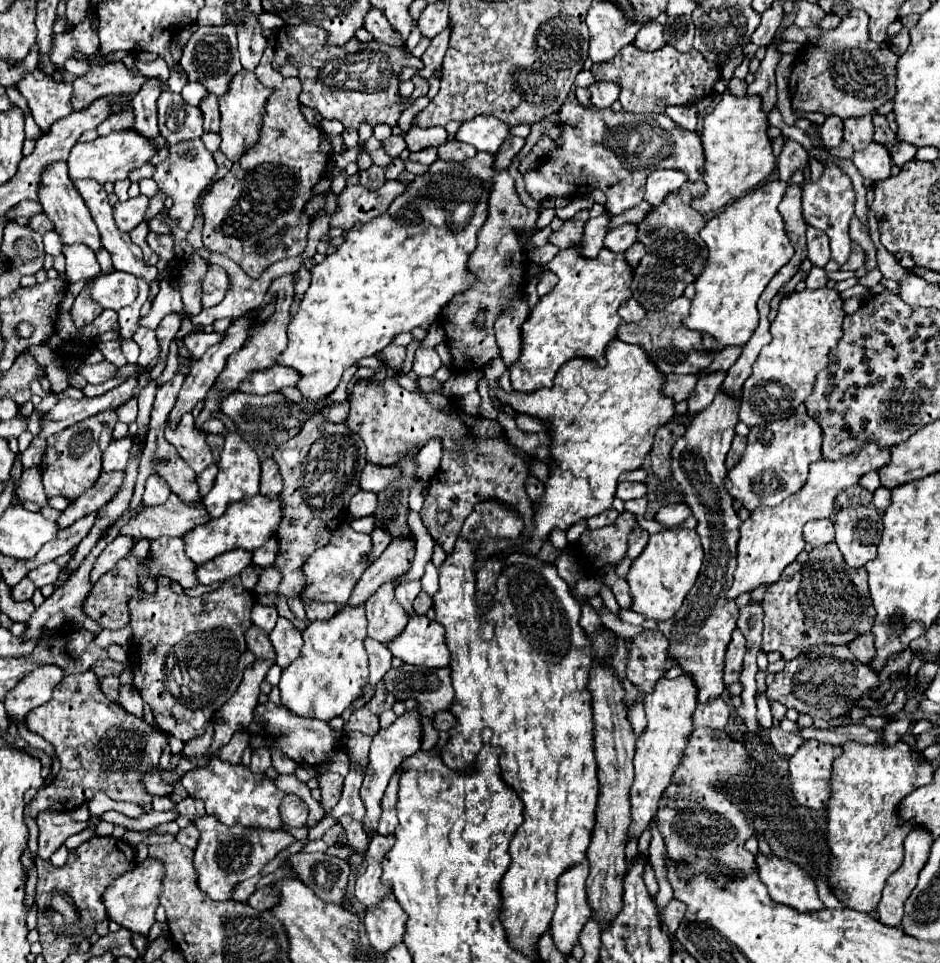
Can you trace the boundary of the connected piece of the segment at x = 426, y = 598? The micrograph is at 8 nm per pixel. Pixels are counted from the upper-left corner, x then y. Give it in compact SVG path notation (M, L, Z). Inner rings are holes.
M420 591L418 597L414 599L414 611L416 611L418 615L426 615L426 611L428 611L430 607L432 607L432 597L430 597L428 593Z

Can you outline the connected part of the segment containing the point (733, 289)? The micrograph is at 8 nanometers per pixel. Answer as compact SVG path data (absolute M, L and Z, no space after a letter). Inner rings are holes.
M797 171L788 183L780 179L766 181L758 189L728 205L700 231L700 237L708 245L710 257L706 269L694 283L696 297L690 307L690 317L684 319L688 329L704 333L704 341L698 345L700 351L744 345L754 333L754 327L758 327L756 301L770 279L794 255L794 245L788 237L786 223L778 213L778 205L786 195L786 187L800 185L802 181L804 174L801 171Z

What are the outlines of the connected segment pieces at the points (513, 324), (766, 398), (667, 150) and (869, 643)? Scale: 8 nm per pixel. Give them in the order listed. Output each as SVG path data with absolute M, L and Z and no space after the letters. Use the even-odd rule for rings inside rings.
M516 299L510 309L506 309L498 321L494 323L498 347L500 347L500 357L504 359L506 367L514 363L522 351L522 323L528 319L528 303L526 299Z
M802 289L786 295L770 329L772 343L762 349L752 375L744 383L740 421L756 427L794 415L796 407L810 395L818 371L828 365L828 351L842 337L844 317L844 301L836 289Z
M574 93L566 97L566 103L560 107L560 127L562 135L556 141L558 151L550 153L536 171L528 171L524 175L526 191L536 199L542 201L546 197L568 197L572 195L570 185L574 187L576 193L590 193L594 187L602 189L606 195L606 209L612 215L618 215L644 199L644 185L646 177L656 171L656 169L676 169L686 173L688 181L702 181L702 141L698 139L698 133L684 131L678 127L668 115L652 115L652 113L628 113L628 111L618 111L614 113L612 109L598 109L598 107L582 107L576 99Z
M864 635L864 637L858 637L854 639L850 645L850 651L858 657L858 661L862 663L870 663L874 657L876 657L876 647L874 647L874 635Z

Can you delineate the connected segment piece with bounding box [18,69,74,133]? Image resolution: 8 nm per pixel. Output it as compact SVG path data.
M40 69L26 75L18 83L18 89L28 99L32 117L44 133L50 131L50 127L58 119L74 113L74 107L70 103L72 85L70 83L50 83L50 77L46 77Z

